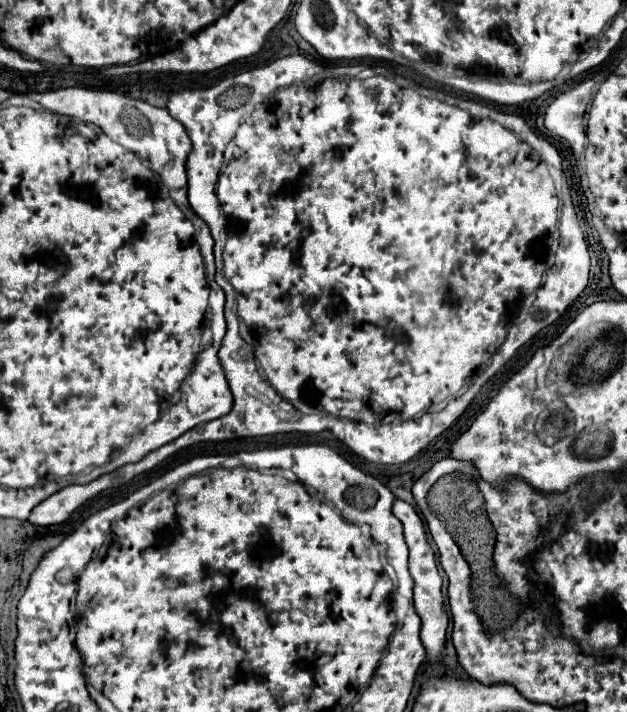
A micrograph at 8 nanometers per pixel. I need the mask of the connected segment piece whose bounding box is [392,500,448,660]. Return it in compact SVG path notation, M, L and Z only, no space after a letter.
M396 500L394 508L392 508L394 516L404 524L404 536L406 536L406 544L410 548L410 574L414 578L414 606L416 606L416 614L422 618L422 630L420 630L420 640L428 652L428 658L436 658L438 654L444 652L444 642L446 642L446 628L448 628L448 612L444 606L444 598L442 598L442 578L438 574L438 566L436 566L436 556L434 550L428 544L428 536L424 530L424 524L420 520L420 516L416 514L416 510L402 502Z

